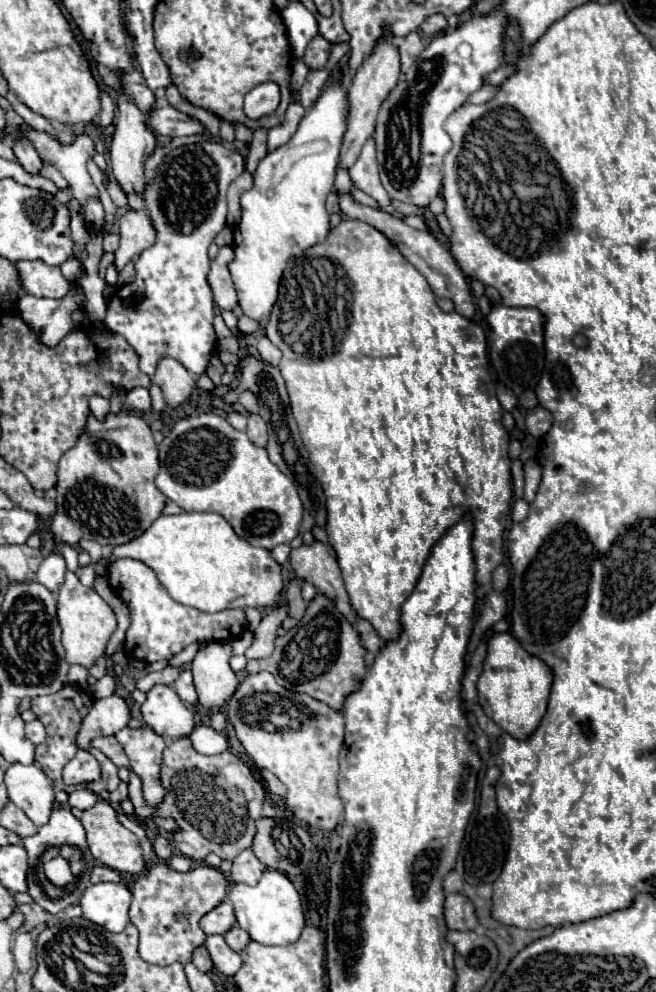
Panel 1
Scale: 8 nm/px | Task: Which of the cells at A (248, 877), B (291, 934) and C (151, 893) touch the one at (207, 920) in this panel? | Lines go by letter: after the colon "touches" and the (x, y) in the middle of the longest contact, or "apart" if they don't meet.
A: apart
B: touches (233, 908)
C: touches (203, 914)

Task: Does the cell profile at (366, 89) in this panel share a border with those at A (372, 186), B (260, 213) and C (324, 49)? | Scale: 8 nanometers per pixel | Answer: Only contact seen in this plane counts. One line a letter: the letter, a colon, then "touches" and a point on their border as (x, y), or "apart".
A: touches (359, 153)
B: touches (345, 128)
C: apart

